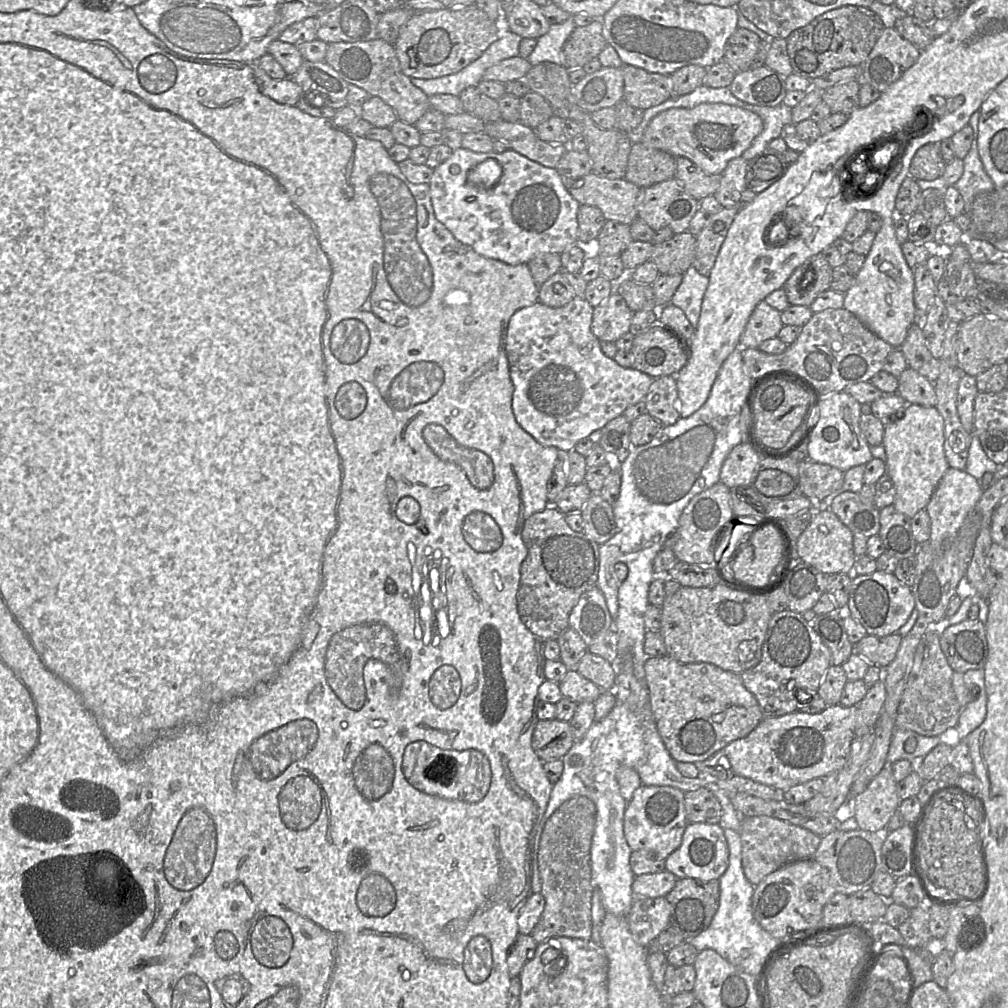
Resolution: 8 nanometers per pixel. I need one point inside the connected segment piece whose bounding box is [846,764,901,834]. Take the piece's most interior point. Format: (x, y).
(872, 809)

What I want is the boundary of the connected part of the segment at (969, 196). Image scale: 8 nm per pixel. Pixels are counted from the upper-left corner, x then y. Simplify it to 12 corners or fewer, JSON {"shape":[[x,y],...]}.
{"shape":[[978,109],[968,122],[971,149],[953,185],[968,214],[977,194],[995,189],[978,153]]}

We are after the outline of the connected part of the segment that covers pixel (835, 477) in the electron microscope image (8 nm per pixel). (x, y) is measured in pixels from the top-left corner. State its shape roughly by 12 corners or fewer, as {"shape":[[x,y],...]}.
{"shape":[[801,461],[803,496],[821,502],[843,486],[844,472]]}

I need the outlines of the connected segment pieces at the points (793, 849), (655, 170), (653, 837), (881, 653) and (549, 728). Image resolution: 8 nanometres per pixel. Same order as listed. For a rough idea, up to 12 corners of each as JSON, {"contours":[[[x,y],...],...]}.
{"contours":[[[769,816],[743,817],[742,868],[753,886],[813,858],[821,837]],[[633,143],[624,179],[640,188],[675,178],[676,157]],[[637,788],[627,803],[631,851],[665,860],[688,825],[684,794]],[[867,635],[853,653],[886,668],[894,660],[902,638]],[[538,721],[533,751],[543,763],[562,759],[574,742],[569,723]]]}

